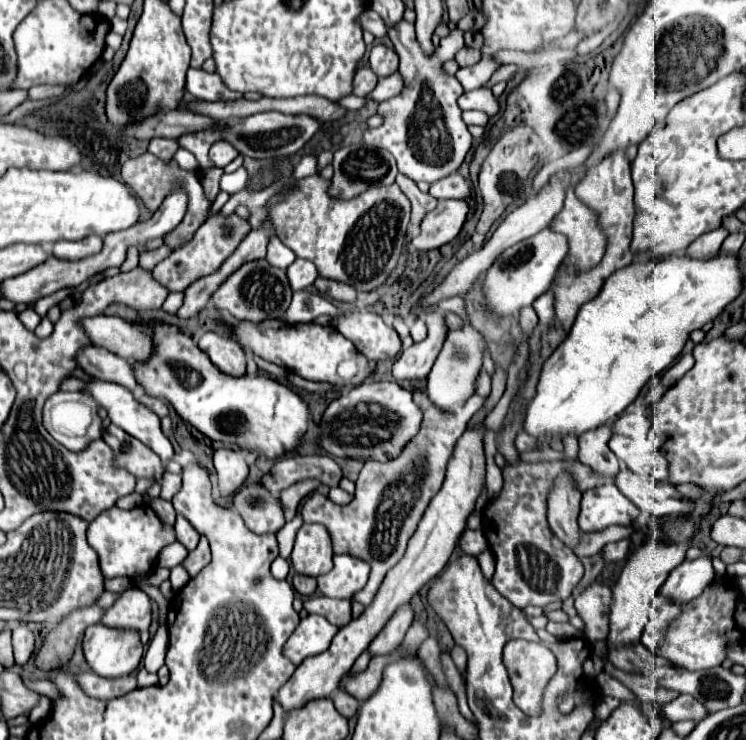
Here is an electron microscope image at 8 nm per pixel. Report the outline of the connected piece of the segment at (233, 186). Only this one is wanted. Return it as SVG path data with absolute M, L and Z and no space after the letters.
M242 166L232 174L224 174L224 186L220 186L220 190L230 195L244 189L248 180L248 173Z

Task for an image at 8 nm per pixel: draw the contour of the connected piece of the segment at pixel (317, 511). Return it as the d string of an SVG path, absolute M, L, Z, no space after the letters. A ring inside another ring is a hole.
M414 390L414 402L420 406L424 418L420 424L418 434L404 446L404 450L398 454L398 458L380 464L376 460L364 462L364 468L360 470L360 476L356 480L356 498L346 504L334 504L328 496L314 492L306 498L302 506L302 520L306 524L322 524L332 540L334 554L350 554L356 558L366 560L372 570L368 584L354 596L354 600L368 606L378 592L378 586L382 584L382 578L386 572L400 562L400 558L406 552L406 544L410 536L414 534L426 506L430 504L432 496L438 494L442 482L444 482L444 470L450 460L450 454L454 452L456 440L466 430L470 418L480 410L484 404L484 398L478 394L472 394L460 410L444 412L438 406L430 402L426 392ZM392 484L394 484L394 502L392 502Z

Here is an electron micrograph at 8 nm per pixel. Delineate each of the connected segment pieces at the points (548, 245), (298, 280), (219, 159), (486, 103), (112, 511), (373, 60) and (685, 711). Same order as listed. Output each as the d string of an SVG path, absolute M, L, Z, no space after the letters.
M550 226L540 230L536 236L530 236L512 248L508 248L494 266L484 276L484 292L488 300L488 310L494 316L514 316L520 308L532 306L532 302L550 290L554 274L562 260L568 254L568 238L554 232Z
M294 260L288 268L286 268L286 274L288 274L288 280L290 280L290 286L292 290L304 290L308 286L314 284L314 280L318 278L318 272L314 268L312 262L306 262L306 260Z
M218 140L218 142L214 142L212 148L210 148L210 158L212 158L212 162L214 162L218 168L224 168L224 166L230 164L236 156L238 156L238 150L236 150L230 142L226 142L226 140Z
M478 88L478 90L470 90L470 92L464 92L460 98L458 98L458 106L462 110L482 110L486 112L488 116L494 116L498 114L500 106L498 106L498 100L492 96L492 90L490 88Z
M116 506L100 512L88 526L86 538L90 546L98 552L98 562L104 578L138 578L150 572L156 564L158 552L174 542L174 528L164 526L150 506L136 506L132 510L120 510Z
M378 44L370 52L370 68L378 76L388 76L398 70L398 54L392 48L386 48L384 44Z
M680 694L672 702L664 704L662 714L670 722L678 722L678 720L694 720L694 722L698 722L700 718L708 716L706 708L696 698L690 698L688 694Z

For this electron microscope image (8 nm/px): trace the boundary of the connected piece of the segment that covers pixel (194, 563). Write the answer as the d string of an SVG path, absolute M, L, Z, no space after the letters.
M200 538L198 548L192 550L192 552L188 552L188 556L182 562L182 566L186 568L186 572L190 574L190 578L194 578L204 568L204 564L208 564L208 562L210 562L210 546L208 546L206 538Z

